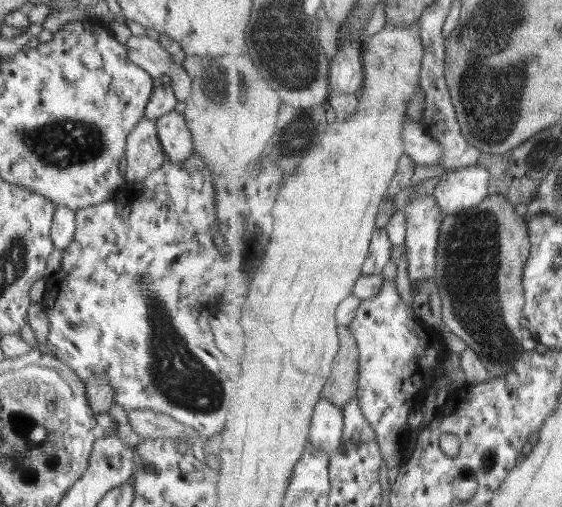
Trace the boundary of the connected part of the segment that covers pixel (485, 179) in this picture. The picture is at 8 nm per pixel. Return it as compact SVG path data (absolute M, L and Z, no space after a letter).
M481 164L448 170L436 190L437 198L446 213L455 216L482 205L493 190L494 174Z

